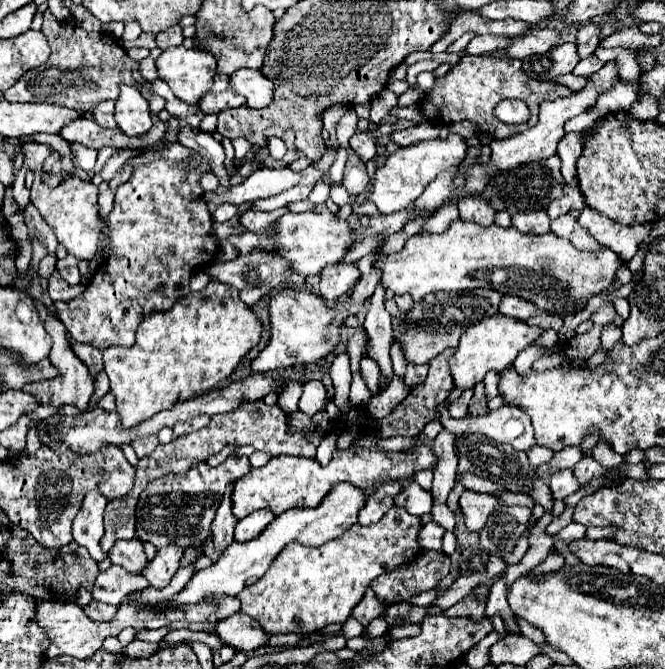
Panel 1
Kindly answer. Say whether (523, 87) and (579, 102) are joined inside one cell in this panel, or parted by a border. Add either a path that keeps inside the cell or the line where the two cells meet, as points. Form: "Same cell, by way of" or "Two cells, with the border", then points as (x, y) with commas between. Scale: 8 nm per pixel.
Two cells, with the border (494, 139), (510, 138), (515, 134), (525, 132), (527, 128), (536, 126), (539, 108), (543, 102), (561, 99), (574, 93)

